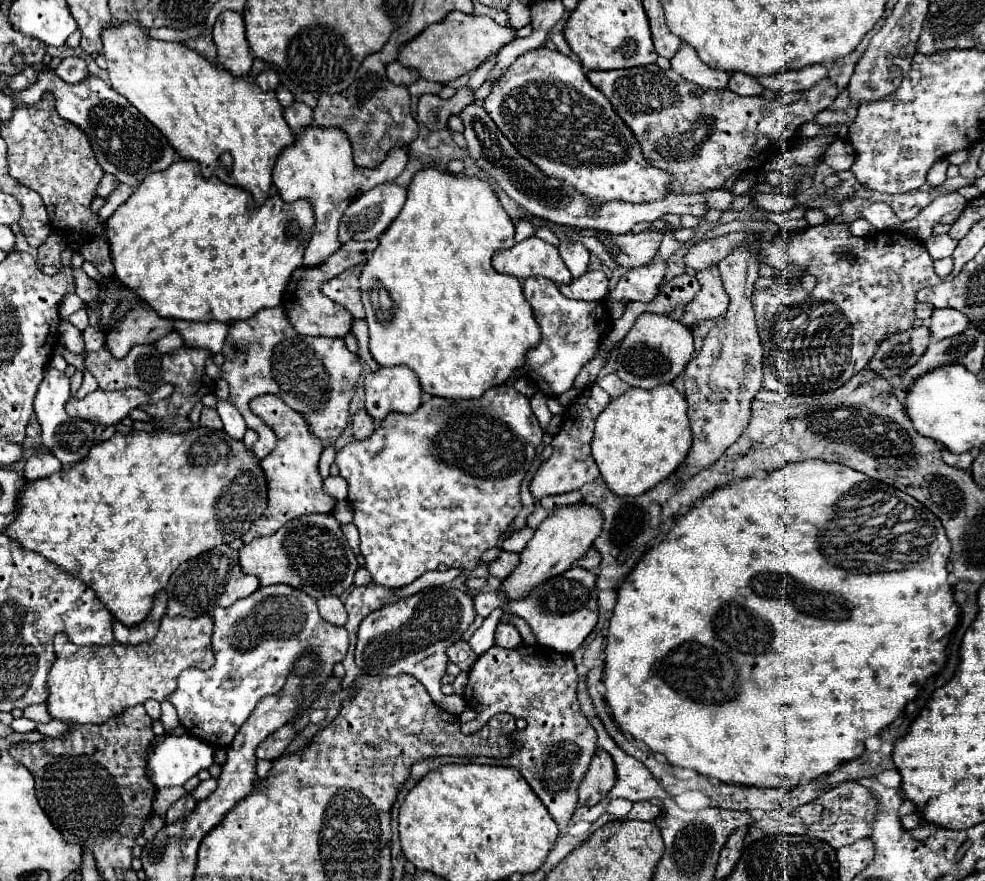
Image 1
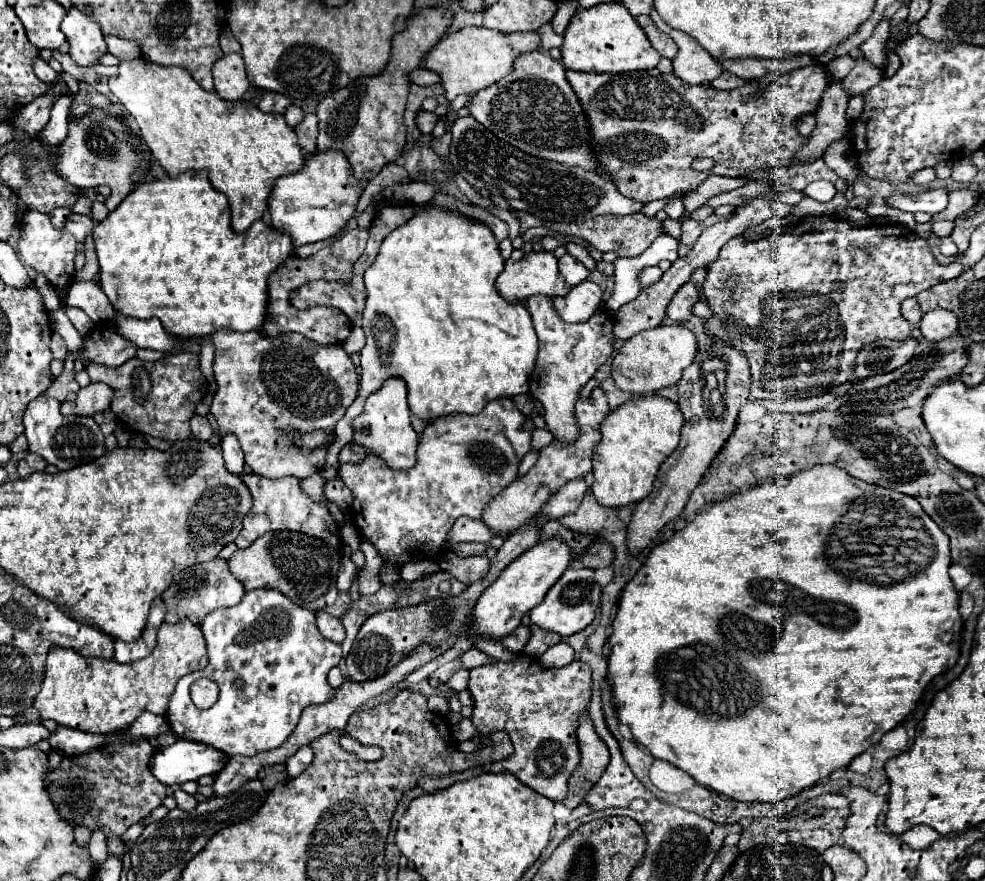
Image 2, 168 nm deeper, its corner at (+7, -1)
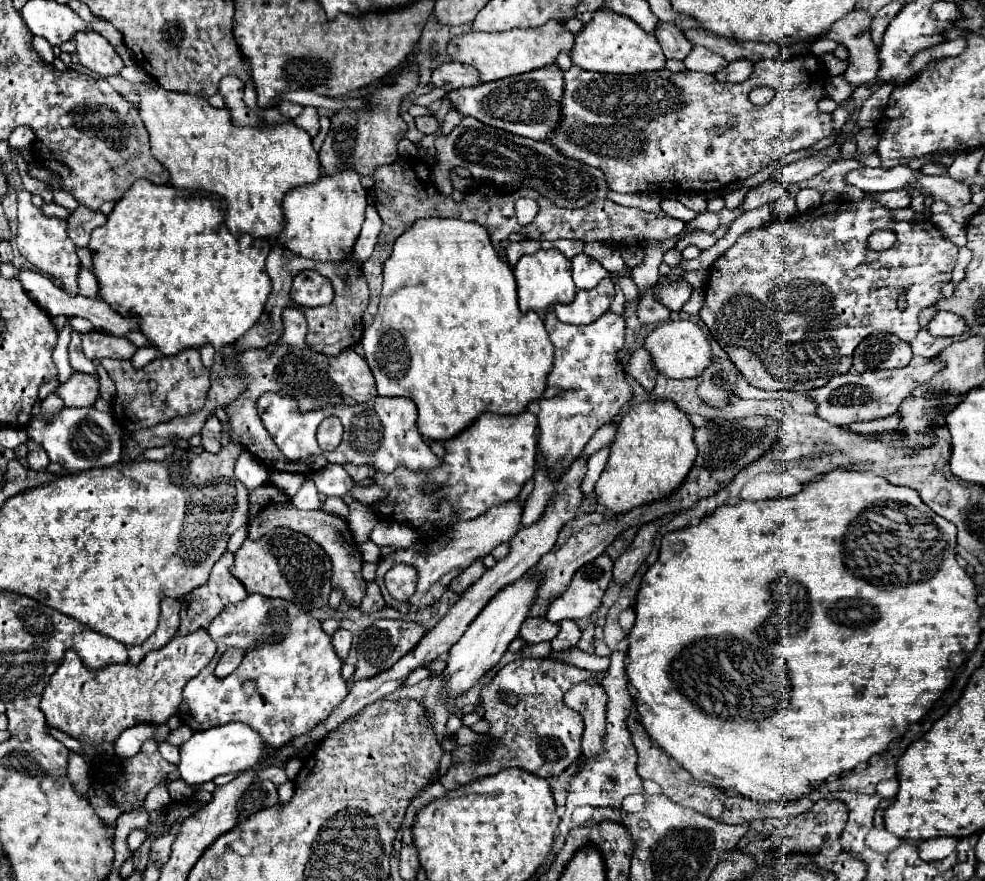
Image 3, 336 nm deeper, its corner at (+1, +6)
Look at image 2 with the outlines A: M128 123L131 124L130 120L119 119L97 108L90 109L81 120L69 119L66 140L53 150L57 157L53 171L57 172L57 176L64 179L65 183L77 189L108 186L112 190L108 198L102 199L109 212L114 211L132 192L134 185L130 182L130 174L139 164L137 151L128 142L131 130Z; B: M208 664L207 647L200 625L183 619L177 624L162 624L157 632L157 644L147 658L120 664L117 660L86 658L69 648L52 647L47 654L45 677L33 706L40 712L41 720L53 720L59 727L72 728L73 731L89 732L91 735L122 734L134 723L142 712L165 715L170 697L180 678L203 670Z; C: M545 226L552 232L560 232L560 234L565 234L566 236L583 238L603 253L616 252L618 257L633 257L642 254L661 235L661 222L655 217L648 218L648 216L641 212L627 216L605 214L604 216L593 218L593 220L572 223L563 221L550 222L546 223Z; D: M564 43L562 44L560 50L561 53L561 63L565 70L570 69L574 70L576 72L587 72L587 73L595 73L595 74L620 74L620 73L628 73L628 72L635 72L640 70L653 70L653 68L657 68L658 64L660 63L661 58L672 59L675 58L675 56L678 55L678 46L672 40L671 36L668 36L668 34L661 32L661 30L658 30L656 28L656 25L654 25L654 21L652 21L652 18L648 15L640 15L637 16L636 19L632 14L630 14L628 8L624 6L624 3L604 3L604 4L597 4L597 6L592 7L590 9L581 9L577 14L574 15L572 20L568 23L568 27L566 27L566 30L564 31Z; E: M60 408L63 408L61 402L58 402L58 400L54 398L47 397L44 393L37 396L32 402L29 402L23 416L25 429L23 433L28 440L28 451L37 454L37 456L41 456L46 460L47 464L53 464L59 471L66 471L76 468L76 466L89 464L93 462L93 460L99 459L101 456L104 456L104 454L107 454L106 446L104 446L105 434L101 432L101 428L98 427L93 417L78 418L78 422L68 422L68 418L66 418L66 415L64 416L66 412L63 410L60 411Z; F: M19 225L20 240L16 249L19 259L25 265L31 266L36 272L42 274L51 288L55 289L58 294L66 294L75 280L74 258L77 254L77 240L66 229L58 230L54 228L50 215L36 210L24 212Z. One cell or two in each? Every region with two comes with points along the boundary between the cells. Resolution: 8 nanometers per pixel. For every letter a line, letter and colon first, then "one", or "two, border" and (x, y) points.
A: one
B: one
C: one
D: two, border (635, 19), (648, 42), (661, 57)
E: one
F: one

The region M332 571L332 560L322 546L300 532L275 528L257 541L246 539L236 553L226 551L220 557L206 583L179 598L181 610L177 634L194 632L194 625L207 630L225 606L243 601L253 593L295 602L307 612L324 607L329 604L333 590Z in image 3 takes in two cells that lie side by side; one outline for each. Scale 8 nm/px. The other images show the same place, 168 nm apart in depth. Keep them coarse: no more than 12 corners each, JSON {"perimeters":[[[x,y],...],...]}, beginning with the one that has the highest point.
{"perimeters":[[[307,535],[246,539],[230,573],[249,594],[329,604],[332,560]],[[226,551],[206,583],[179,598],[177,634],[207,630],[225,606],[249,593]]]}

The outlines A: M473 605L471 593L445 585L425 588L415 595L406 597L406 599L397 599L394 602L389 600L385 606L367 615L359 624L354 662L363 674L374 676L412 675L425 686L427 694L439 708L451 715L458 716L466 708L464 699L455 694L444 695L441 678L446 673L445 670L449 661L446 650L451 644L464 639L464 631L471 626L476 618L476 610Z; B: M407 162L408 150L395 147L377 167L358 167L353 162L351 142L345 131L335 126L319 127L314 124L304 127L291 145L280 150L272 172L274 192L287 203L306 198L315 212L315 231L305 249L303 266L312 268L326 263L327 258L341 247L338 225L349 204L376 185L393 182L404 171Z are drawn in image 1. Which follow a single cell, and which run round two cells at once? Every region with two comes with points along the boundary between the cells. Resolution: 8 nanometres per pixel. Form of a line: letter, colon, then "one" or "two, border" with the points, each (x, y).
A: one
B: one

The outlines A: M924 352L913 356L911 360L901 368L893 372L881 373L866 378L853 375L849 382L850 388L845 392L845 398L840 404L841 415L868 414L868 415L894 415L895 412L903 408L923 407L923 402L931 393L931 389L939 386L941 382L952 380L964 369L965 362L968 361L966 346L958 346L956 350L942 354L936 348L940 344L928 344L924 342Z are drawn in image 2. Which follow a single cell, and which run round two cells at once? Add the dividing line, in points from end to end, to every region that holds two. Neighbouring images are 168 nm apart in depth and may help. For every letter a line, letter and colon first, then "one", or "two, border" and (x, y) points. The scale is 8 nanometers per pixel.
A: one

